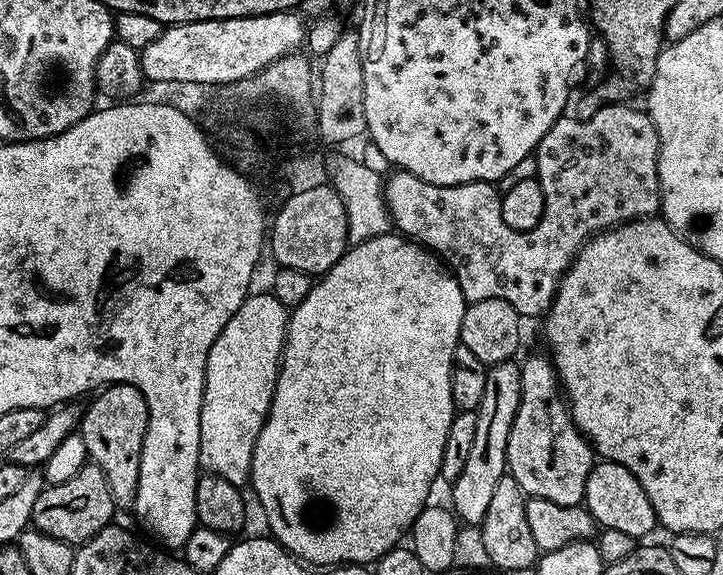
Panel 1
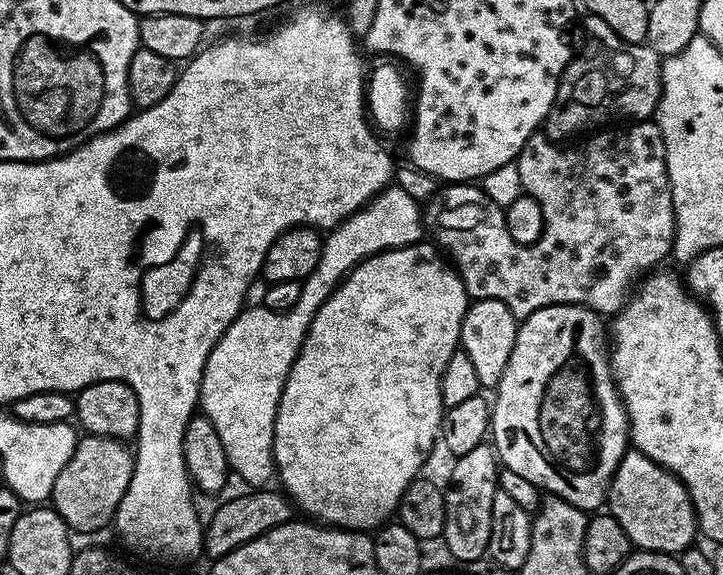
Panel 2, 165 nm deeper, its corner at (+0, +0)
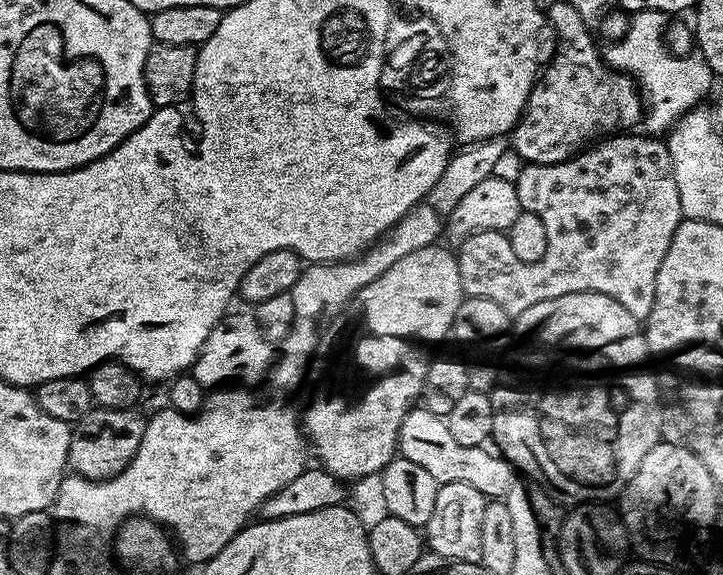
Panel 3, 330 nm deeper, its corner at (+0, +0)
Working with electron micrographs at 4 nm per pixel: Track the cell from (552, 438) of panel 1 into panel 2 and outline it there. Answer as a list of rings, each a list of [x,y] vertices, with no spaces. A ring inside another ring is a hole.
[[[555,304],[554,306],[546,306],[542,310],[534,310],[534,314],[525,316],[519,321],[516,337],[514,338],[514,350],[510,350],[510,362],[506,362],[506,370],[494,389],[496,400],[491,401],[490,443],[496,449],[499,463],[507,471],[526,478],[526,482],[530,482],[538,490],[543,490],[548,496],[557,496],[566,502],[570,502],[575,508],[585,510],[596,508],[599,504],[601,507],[607,501],[608,487],[612,481],[614,470],[618,466],[618,462],[622,462],[624,453],[629,451],[630,448],[628,415],[624,409],[624,404],[620,400],[620,391],[616,389],[616,384],[612,380],[609,352],[610,344],[606,339],[605,321],[593,308],[586,308],[583,304]]]

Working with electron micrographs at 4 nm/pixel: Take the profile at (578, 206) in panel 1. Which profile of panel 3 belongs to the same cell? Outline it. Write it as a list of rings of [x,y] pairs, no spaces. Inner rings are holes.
[[[636,134],[609,135],[557,164],[525,163],[524,169],[514,176],[514,183],[521,209],[538,214],[546,225],[546,254],[542,254],[538,262],[522,262],[514,258],[514,250],[510,250],[505,233],[478,232],[468,236],[459,245],[456,257],[465,296],[490,298],[490,302],[498,302],[498,306],[506,310],[508,317],[515,318],[530,310],[530,306],[538,306],[538,302],[550,298],[597,292],[626,306],[636,320],[647,321],[654,306],[658,266],[662,266],[666,250],[670,250],[682,213],[678,182],[674,182],[674,166],[670,162],[667,143],[652,134],[632,135]]]

